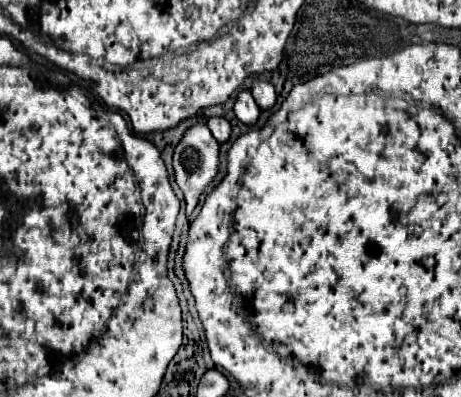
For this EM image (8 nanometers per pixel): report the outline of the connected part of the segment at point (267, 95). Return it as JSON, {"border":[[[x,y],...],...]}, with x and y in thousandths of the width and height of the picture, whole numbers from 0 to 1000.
{"border":[[[553,202],[549,217],[544,217],[544,237],[557,257],[557,267],[566,277],[588,277],[601,257],[601,242],[597,242],[597,222],[584,212],[584,207],[570,207],[570,202]]]}

